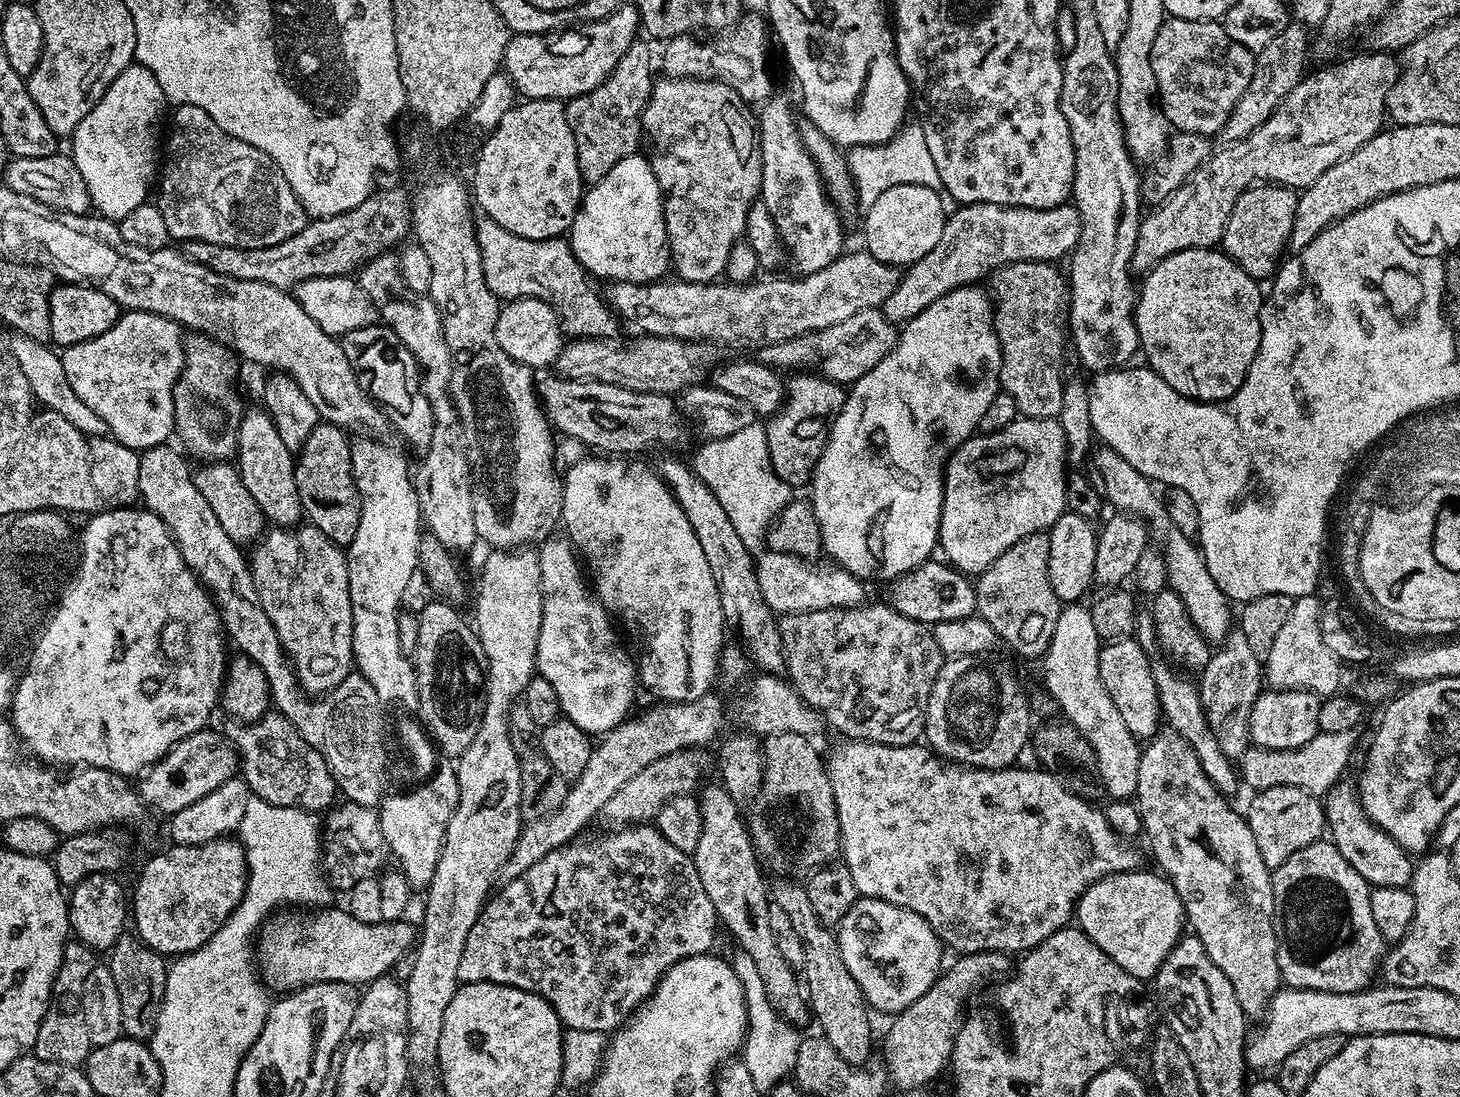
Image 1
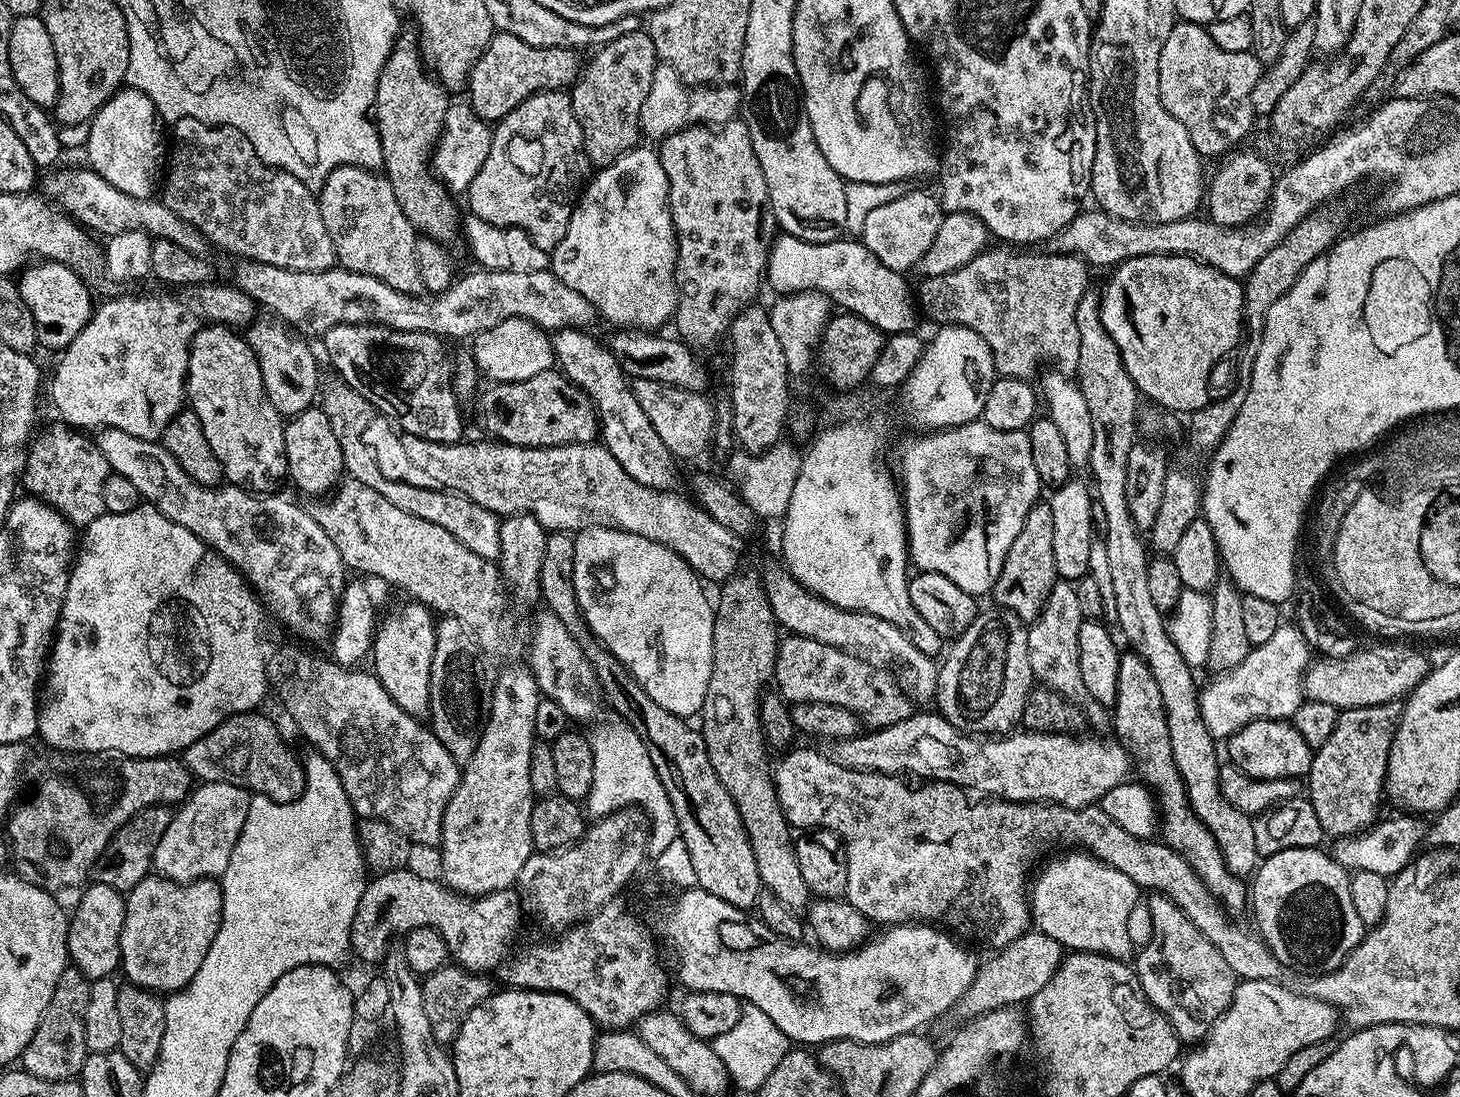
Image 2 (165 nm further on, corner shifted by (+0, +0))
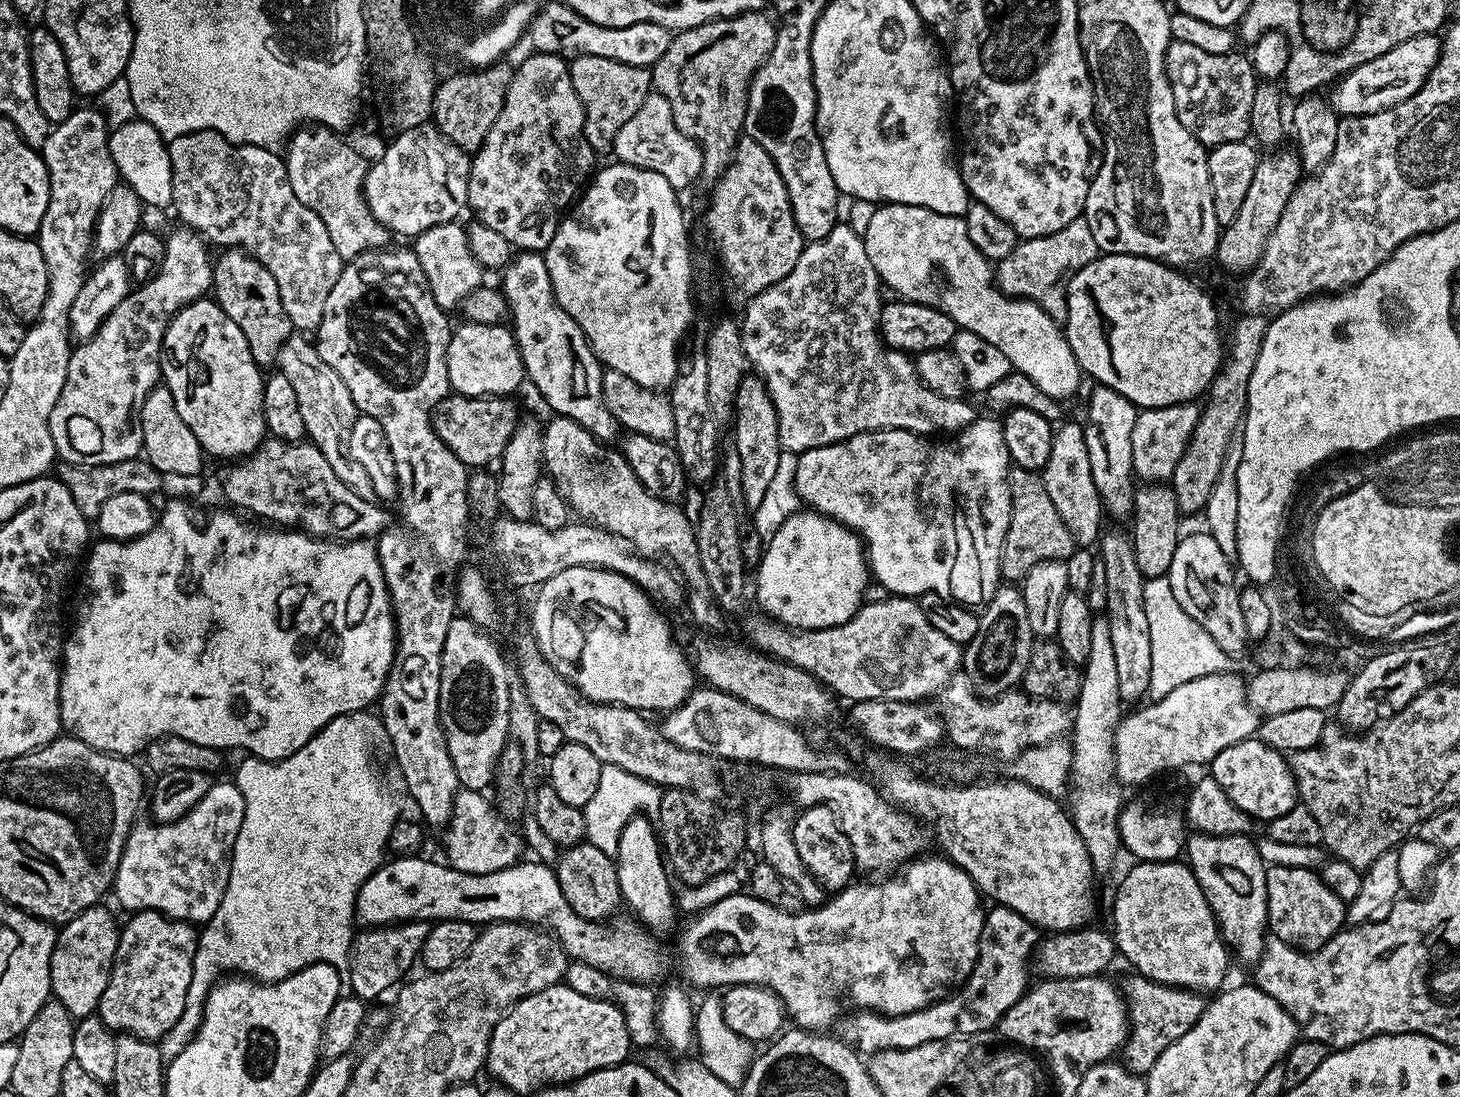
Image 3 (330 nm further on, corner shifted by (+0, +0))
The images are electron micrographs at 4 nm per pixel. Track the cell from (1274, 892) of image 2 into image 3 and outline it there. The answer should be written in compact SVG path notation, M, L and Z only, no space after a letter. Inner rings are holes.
M1274 865L1267 869L1266 874L1266 906L1268 907L1267 927L1270 929L1271 935L1277 936L1282 942L1286 942L1291 948L1299 948L1302 952L1316 952L1322 947L1331 936L1341 931L1346 924L1346 904L1345 901L1338 898L1338 894L1334 894L1334 890L1330 890L1330 886L1326 886L1326 882L1320 877L1317 871L1310 869L1291 868L1290 866Z

